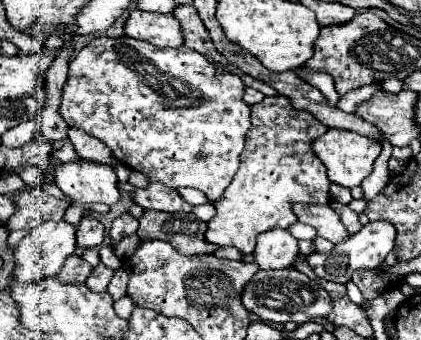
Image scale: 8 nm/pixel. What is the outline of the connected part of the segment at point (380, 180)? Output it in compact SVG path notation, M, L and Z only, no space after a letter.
M382 134L382 151L379 154L379 158L375 160L375 168L373 168L373 174L361 184L363 188L363 198L365 200L371 200L375 198L389 182L389 168L387 168L387 160L391 158L393 146L385 139Z

